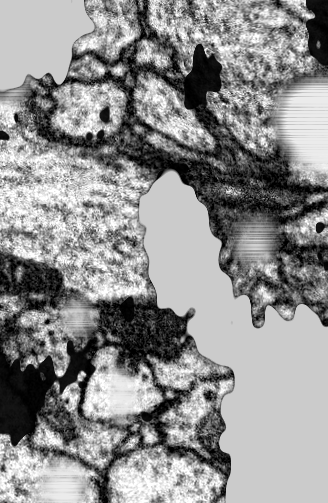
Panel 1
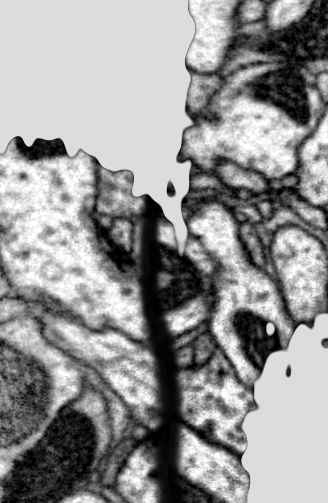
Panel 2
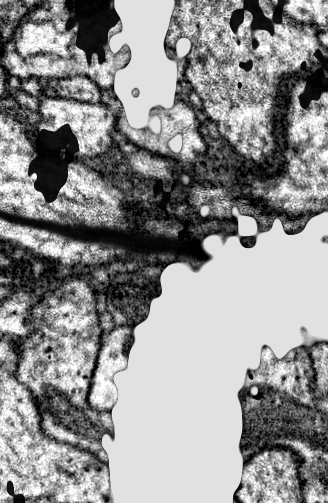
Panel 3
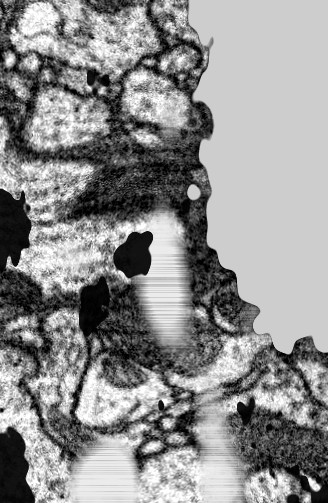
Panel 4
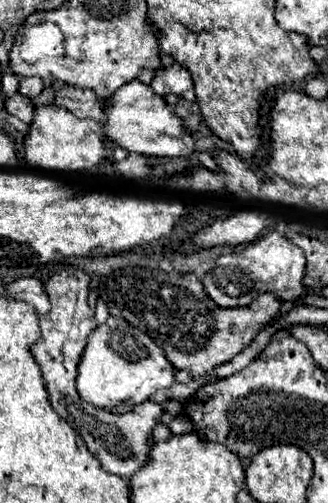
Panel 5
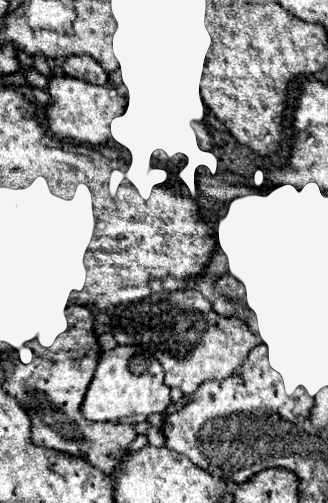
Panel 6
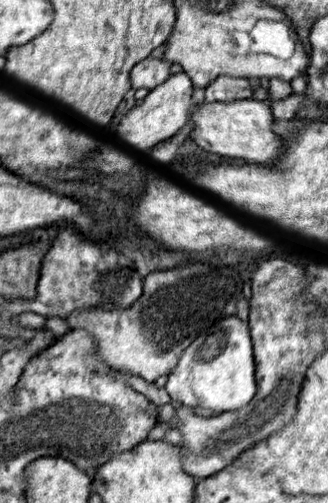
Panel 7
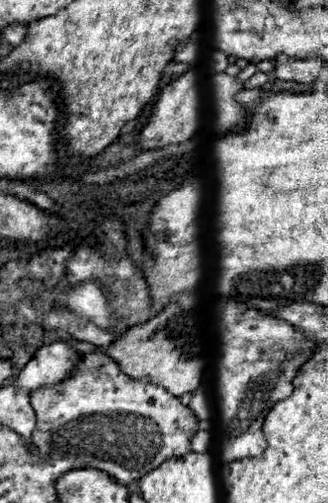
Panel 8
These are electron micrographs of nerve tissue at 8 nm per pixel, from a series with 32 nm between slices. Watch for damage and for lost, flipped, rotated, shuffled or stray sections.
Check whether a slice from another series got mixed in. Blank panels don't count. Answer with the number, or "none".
2

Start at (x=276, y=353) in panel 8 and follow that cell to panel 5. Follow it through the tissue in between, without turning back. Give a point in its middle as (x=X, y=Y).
(x=119, y=444)

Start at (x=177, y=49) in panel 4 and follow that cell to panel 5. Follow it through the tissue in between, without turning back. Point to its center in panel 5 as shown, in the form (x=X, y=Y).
(x=176, y=80)

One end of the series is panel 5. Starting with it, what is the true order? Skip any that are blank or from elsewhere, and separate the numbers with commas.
5, 4, 7, 3, 6, 1, 8

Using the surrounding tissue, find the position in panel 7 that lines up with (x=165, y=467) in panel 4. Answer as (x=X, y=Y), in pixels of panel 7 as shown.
(x=159, y=461)

